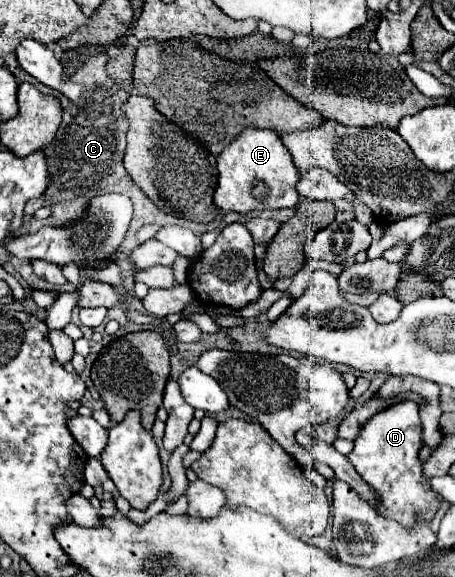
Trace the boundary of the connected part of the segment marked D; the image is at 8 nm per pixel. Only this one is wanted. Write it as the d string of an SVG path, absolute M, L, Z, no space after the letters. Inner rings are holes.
M399 401L391 407L387 407L385 411L379 411L377 415L373 415L361 429L353 451L347 455L347 459L351 461L351 465L355 467L355 471L381 495L381 507L379 513L395 519L397 523L405 525L405 527L413 527L415 523L429 523L435 515L435 511L439 509L439 499L437 495L431 491L429 485L429 497L419 497L421 495L421 483L423 483L423 473L421 473L421 463L417 459L417 453L421 449L421 423L419 423L419 407L415 401Z

